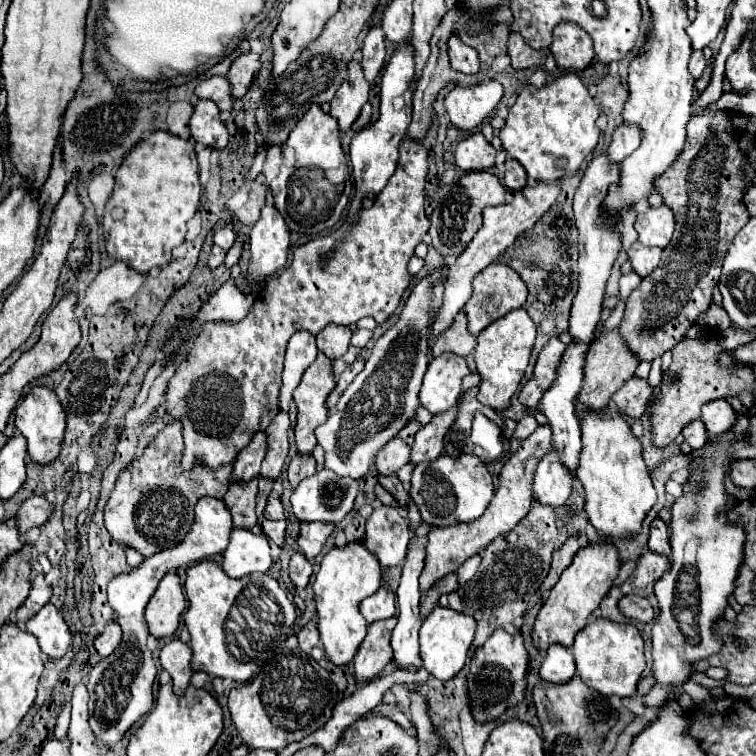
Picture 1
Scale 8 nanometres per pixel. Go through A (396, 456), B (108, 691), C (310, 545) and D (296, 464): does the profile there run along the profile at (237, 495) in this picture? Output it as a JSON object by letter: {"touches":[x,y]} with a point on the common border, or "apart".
{"A":"apart","B":{"touches":[228,512]},"C":"apart","D":"apart"}

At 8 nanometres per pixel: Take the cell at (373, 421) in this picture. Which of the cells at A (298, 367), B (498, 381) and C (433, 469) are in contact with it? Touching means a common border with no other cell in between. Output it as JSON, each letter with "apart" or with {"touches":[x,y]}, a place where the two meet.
{"A":"apart","B":"apart","C":"apart"}

